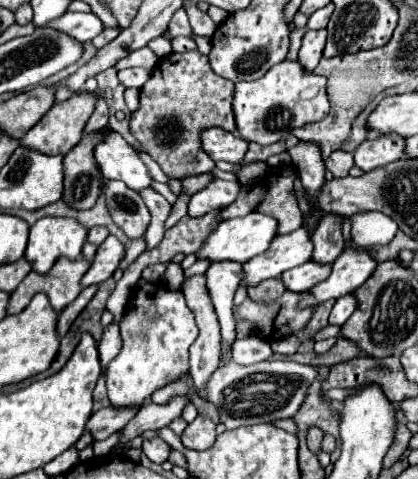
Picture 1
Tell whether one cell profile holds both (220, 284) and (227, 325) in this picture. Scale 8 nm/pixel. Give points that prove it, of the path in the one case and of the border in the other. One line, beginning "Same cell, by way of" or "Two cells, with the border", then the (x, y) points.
Same cell, by way of (223, 305)

